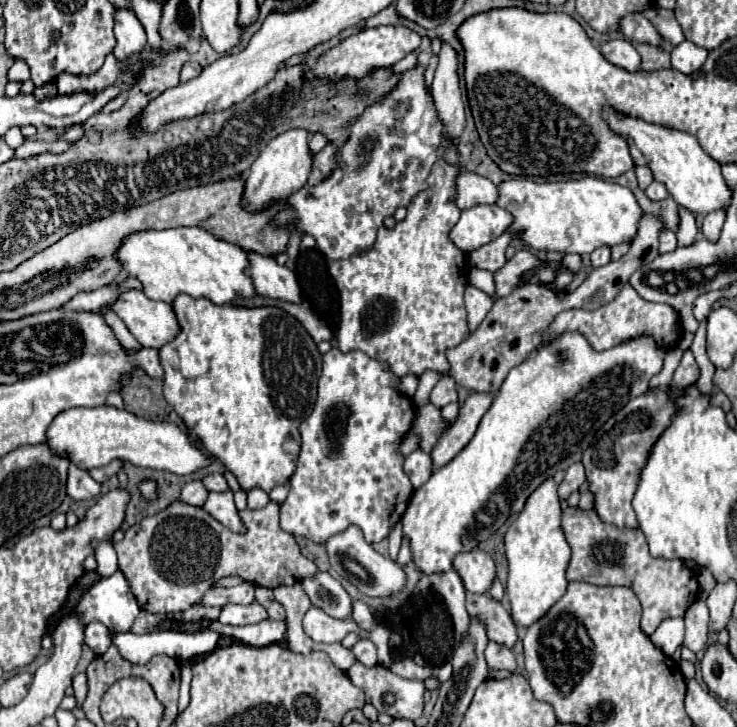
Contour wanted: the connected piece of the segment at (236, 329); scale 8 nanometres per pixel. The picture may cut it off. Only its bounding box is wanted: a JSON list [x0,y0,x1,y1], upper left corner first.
[159,295,321,493]

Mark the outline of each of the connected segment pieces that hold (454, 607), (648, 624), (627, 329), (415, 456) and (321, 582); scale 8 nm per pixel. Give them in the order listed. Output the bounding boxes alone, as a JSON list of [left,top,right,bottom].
[[431,569,469,643],[563,507,699,635],[541,283,683,351],[405,449,433,487],[301,571,353,619]]

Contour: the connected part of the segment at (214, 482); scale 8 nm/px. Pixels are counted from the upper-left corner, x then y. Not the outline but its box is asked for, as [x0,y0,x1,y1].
[201,473,229,491]

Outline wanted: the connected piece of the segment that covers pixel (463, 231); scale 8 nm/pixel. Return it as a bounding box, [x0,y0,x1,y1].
[451,205,513,253]

